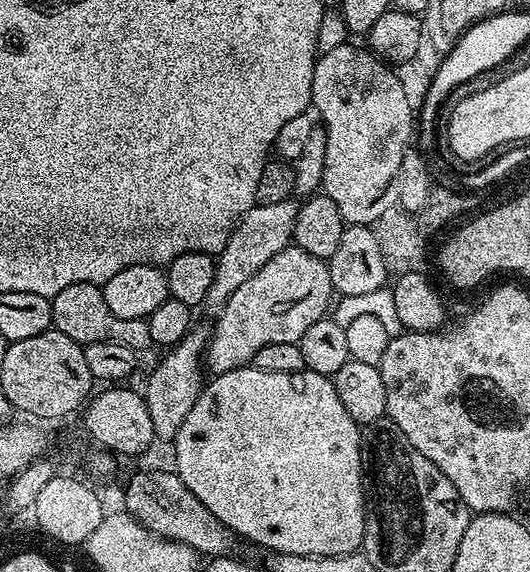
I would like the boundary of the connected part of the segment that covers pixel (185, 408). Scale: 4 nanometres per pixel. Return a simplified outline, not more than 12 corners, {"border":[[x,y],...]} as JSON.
{"border":[[196,325],[151,370],[156,439],[174,439],[205,385],[208,327]]}

